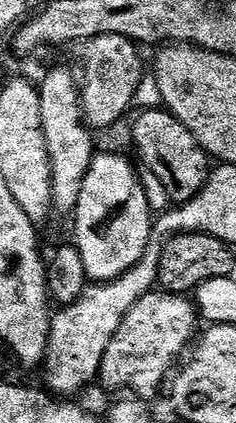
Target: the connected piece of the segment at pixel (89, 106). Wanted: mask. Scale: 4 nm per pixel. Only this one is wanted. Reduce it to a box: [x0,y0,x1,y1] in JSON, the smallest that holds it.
[77,35,144,128]

